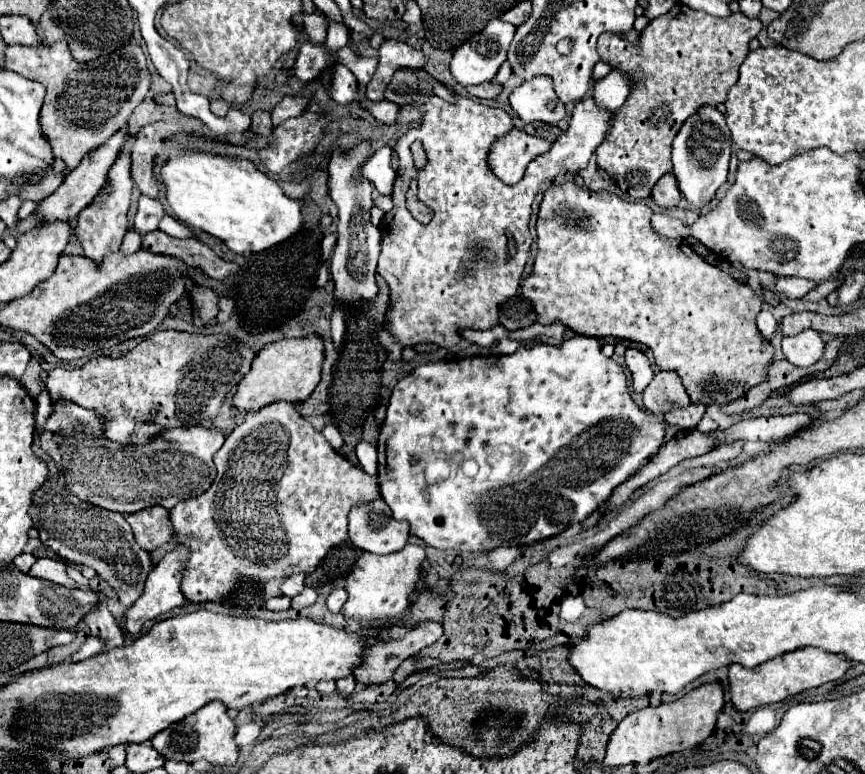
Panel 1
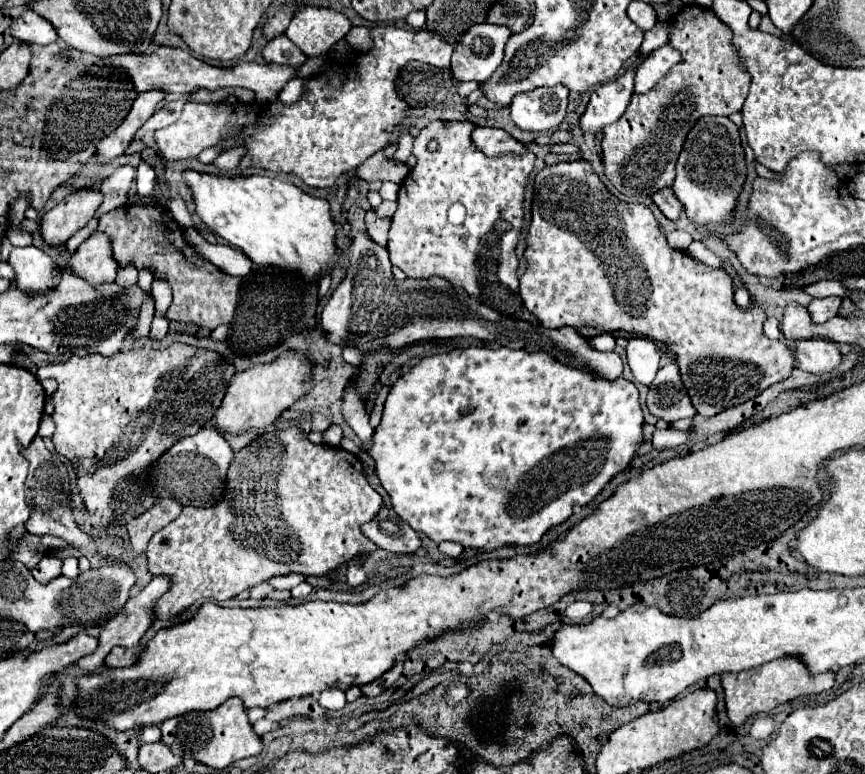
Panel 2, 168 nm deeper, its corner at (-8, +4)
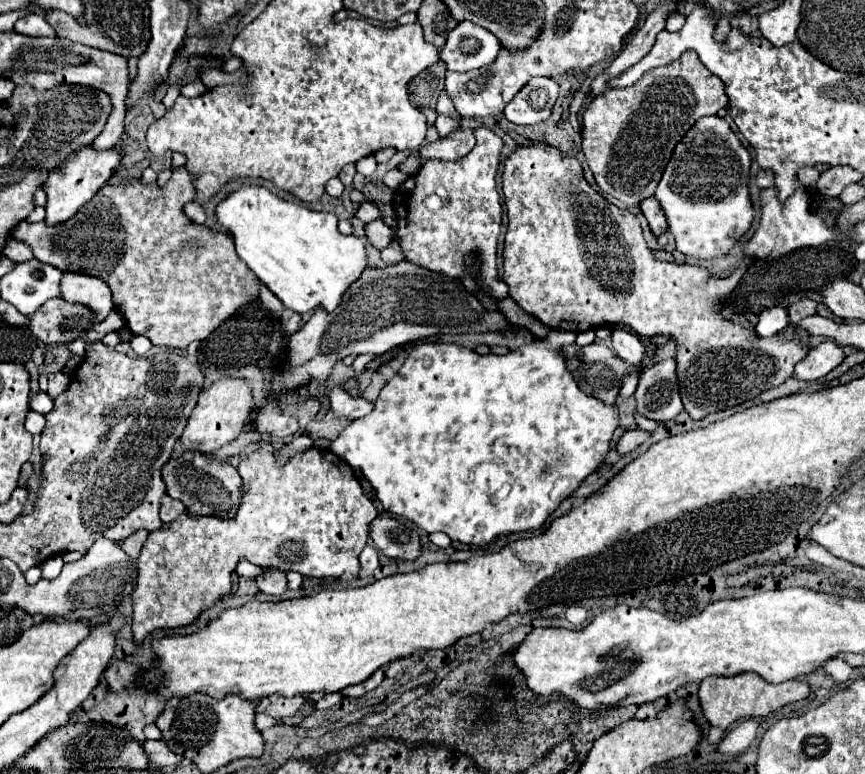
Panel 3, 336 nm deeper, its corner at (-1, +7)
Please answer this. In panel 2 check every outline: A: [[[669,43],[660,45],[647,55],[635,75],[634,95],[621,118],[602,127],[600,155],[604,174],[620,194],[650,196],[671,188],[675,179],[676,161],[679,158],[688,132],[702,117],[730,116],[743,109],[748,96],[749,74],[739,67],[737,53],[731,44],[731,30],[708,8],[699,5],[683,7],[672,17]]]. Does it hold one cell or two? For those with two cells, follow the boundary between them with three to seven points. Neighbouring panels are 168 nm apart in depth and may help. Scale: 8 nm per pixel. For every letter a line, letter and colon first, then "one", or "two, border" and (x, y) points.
A: two, border (669, 42), (679, 52), (680, 59), (654, 86), (645, 92), (634, 93)

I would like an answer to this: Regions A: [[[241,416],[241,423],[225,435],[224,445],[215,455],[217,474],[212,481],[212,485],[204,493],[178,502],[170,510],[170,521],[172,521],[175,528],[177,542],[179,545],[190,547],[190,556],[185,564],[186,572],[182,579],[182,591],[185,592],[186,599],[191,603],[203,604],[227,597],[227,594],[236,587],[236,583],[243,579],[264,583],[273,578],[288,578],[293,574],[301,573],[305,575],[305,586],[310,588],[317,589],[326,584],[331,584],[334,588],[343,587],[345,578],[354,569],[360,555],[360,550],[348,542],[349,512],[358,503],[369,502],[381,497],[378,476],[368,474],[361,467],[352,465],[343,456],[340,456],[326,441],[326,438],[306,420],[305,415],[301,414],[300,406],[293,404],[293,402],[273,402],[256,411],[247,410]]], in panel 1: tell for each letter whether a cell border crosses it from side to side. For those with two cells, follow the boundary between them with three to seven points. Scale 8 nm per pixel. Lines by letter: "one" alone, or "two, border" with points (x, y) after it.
A: two, border (347, 542), (333, 547), (317, 563), (314, 569), (305, 575)

